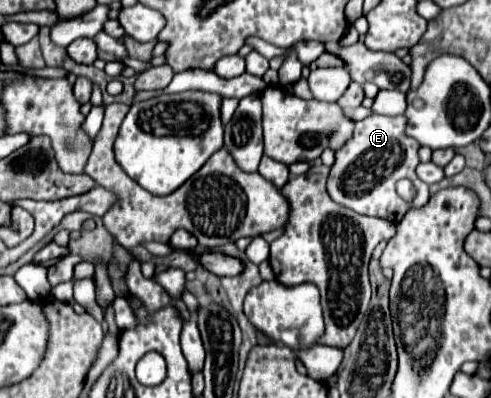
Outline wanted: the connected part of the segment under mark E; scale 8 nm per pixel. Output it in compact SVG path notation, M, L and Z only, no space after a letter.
M370 115L356 123L354 137L336 153L336 163L332 165L328 177L328 193L330 197L362 215L386 217L392 223L398 223L410 205L396 193L394 185L398 179L410 179L416 187L414 207L424 207L428 203L428 185L418 181L416 165L418 159L418 141L406 137L406 117L386 117L386 115Z

